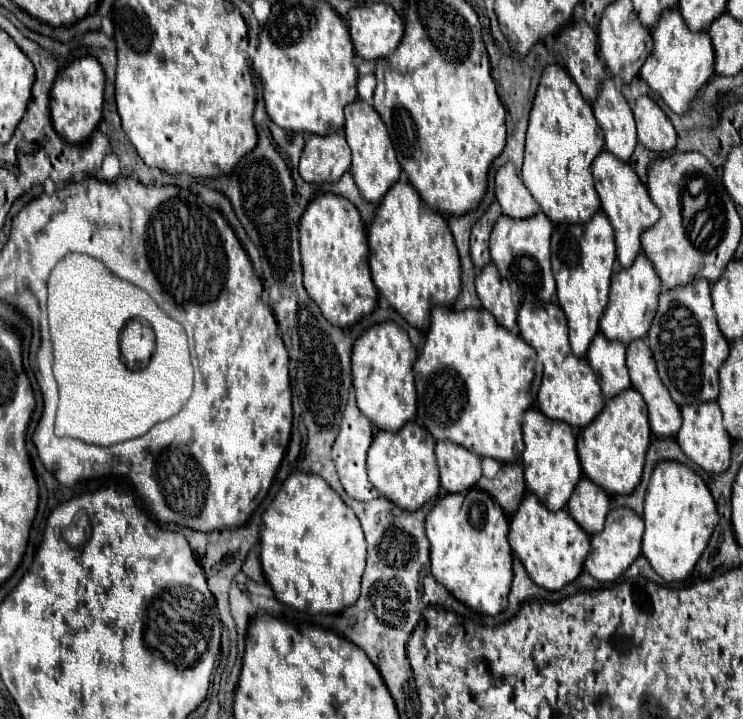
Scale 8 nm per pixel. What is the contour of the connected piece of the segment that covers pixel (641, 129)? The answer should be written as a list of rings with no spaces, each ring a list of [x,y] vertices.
[[[641,96],[633,108],[633,114],[637,120],[637,136],[641,144],[653,152],[669,152],[675,148],[677,132],[653,98]]]

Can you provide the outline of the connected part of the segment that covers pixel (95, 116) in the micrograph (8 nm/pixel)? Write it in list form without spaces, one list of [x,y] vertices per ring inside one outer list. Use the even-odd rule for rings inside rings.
[[[91,56],[77,58],[59,72],[55,86],[51,88],[51,120],[53,120],[55,132],[63,140],[71,144],[79,144],[91,136],[91,132],[97,128],[101,120],[103,88],[105,88],[105,74],[97,58],[91,58]]]

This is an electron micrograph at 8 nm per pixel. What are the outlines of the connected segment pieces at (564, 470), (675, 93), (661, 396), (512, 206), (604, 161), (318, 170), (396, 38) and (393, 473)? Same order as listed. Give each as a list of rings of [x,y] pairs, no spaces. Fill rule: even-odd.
[[[529,408],[523,414],[523,468],[525,468],[525,482],[531,492],[547,506],[551,512],[565,508],[575,484],[581,478],[581,464],[575,450],[575,436],[567,422],[555,422],[547,418],[541,410]]]
[[[677,8],[665,10],[655,28],[651,28],[651,34],[653,34],[653,52],[643,64],[639,76],[667,102],[667,106],[673,112],[683,114],[693,96],[697,94],[697,90],[705,82],[709,82],[709,78],[715,74],[713,70],[715,56],[711,38],[707,38],[707,32],[691,34]]]
[[[635,340],[627,346],[627,368],[629,368],[629,376],[631,376],[631,386],[635,390],[639,390],[641,396],[645,398],[645,402],[647,402],[649,426],[651,426],[653,434],[661,436],[661,438],[675,436],[679,426],[681,426],[681,412],[679,412],[679,406],[673,402],[669,390],[663,386],[663,382],[657,374],[657,368],[655,368],[655,360],[653,360],[651,350],[649,350],[645,340]]]
[[[505,162],[495,174],[495,196],[503,214],[511,218],[527,218],[539,212],[539,204],[531,198],[523,180],[517,176],[513,162]]]
[[[603,150],[593,162],[593,182],[595,182],[595,190],[601,198],[601,208],[607,214],[607,218],[611,220],[611,226],[615,232],[617,260],[621,262],[623,268],[629,268],[641,250],[639,234],[659,220],[659,210],[653,206],[653,202],[647,194],[647,188],[641,184],[635,170],[627,162],[619,162],[619,158],[615,158],[607,150]]]
[[[339,132],[309,136],[301,154],[299,174],[305,182],[337,182],[351,166],[351,150]]]
[[[373,2],[349,12],[349,34],[359,58],[387,58],[403,38],[403,20],[389,4]]]
[[[407,422],[407,426],[403,426],[399,432],[379,430],[367,454],[369,482],[379,490],[381,496],[395,502],[395,506],[401,510],[419,510],[439,492],[439,472],[433,448],[435,438],[415,422]]]

